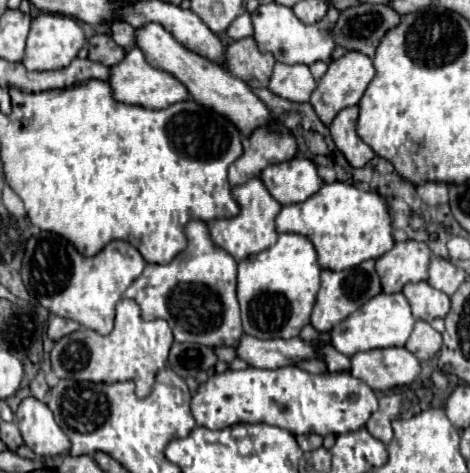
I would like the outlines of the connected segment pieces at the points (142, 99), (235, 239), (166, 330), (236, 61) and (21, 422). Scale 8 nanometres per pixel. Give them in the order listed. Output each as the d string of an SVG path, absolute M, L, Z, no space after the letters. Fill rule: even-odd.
M138 46L128 50L124 60L110 68L108 84L112 86L114 100L120 100L124 104L138 104L138 106L144 106L144 108L168 108L170 104L182 102L182 100L188 98L186 86L180 80L176 80L172 74L162 72L158 68L152 68L146 62L144 52Z
M252 178L246 184L234 186L232 188L232 198L238 202L240 214L234 216L234 218L210 220L206 224L208 224L208 230L210 230L212 242L218 248L226 250L236 262L240 262L240 260L244 260L244 258L248 258L252 254L258 254L258 252L270 248L276 242L278 234L274 230L274 218L276 218L276 214L280 212L282 206L270 196L270 192L264 188L260 178Z
M120 300L116 304L114 330L108 336L100 336L94 330L80 328L54 344L50 360L52 370L56 372L58 378L72 376L74 380L106 382L106 384L132 380L136 384L136 396L144 398L152 390L156 372L166 366L172 344L174 336L166 320L152 320L152 322L140 320L138 304L134 300Z
M242 38L226 48L226 68L250 88L266 88L274 68L274 56L262 54L254 38Z
M26 398L20 402L16 412L16 422L24 444L36 456L66 456L68 448L72 446L68 436L56 424L50 408L36 400Z

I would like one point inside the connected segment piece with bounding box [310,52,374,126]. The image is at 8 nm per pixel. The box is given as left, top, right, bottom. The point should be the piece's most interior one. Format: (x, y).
(346, 79)

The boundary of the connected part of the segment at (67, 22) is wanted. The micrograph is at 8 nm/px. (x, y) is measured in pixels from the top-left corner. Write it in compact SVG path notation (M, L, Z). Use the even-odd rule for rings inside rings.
M40 14L32 20L28 42L26 42L26 56L22 64L28 70L60 70L66 68L80 48L86 44L84 30L72 16L60 16L60 14Z

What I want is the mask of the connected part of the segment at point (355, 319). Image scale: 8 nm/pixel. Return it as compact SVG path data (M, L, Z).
M382 292L380 296L374 296L372 300L368 300L368 304L364 304L364 308L358 308L352 316L348 316L348 320L342 320L336 328L332 328L332 332L330 332L332 346L346 356L354 356L356 352L374 350L374 348L404 346L412 334L414 322L416 320L410 312L410 304L402 292L398 292L398 294Z

